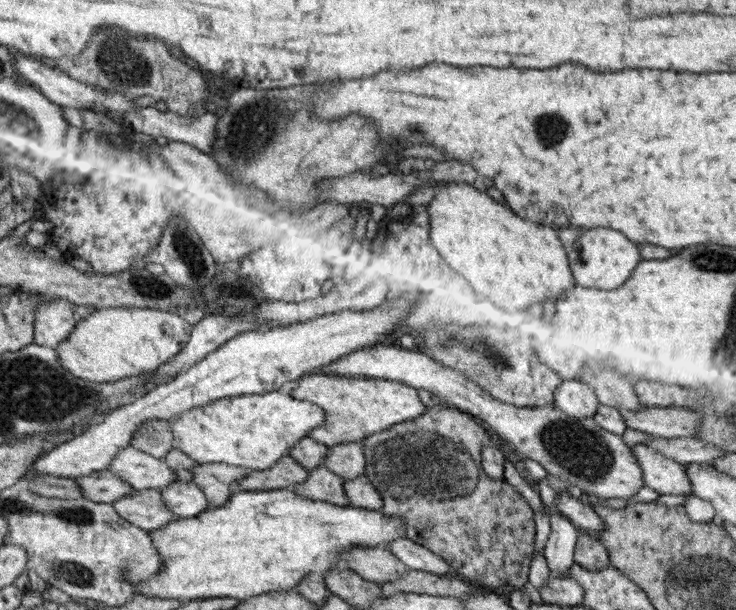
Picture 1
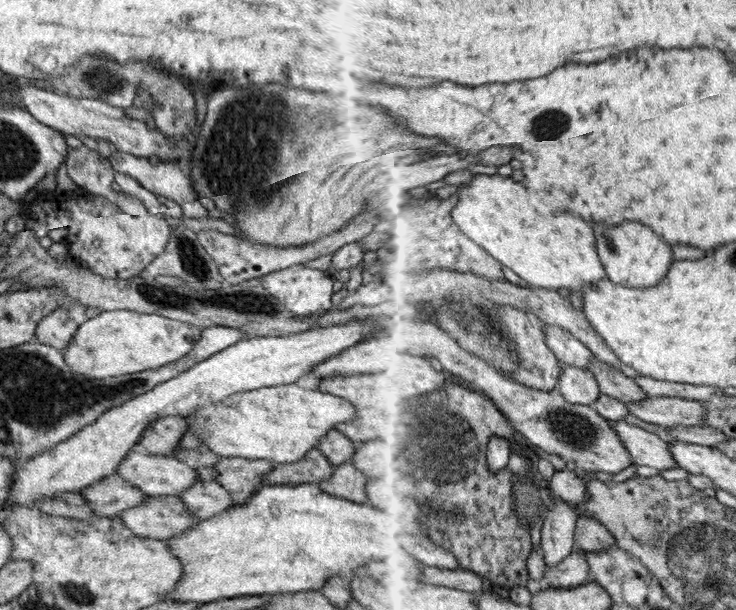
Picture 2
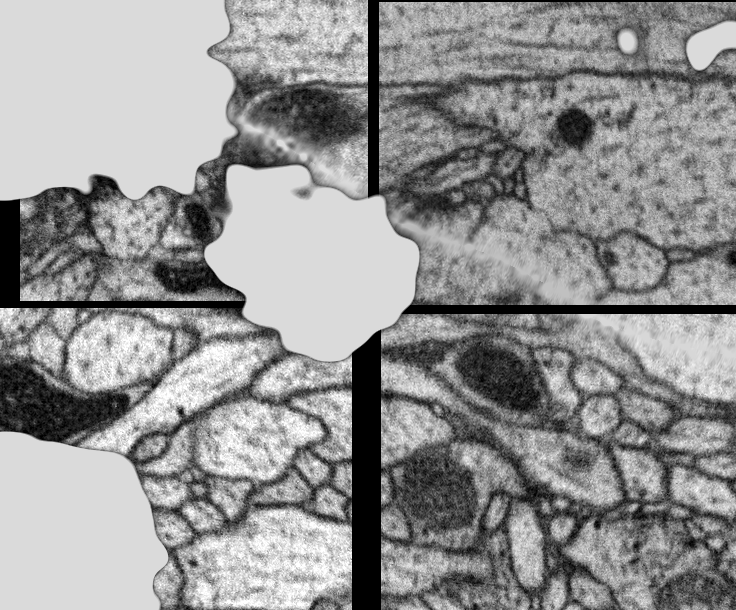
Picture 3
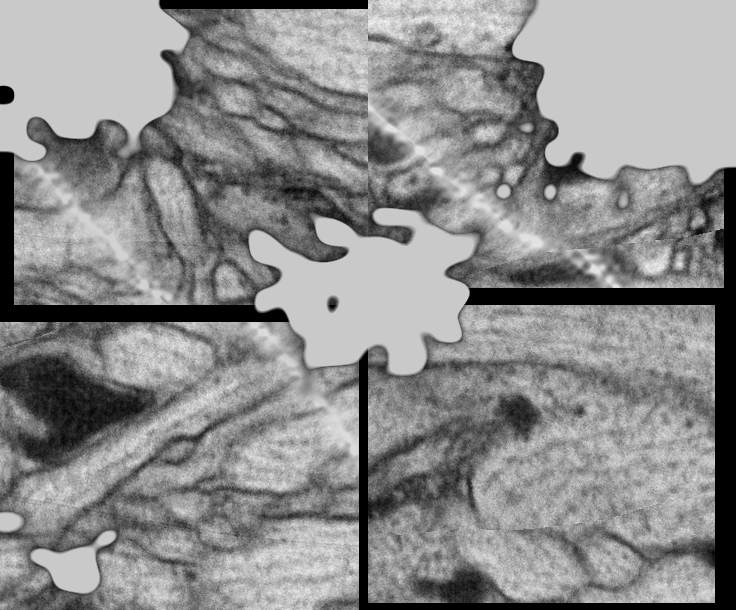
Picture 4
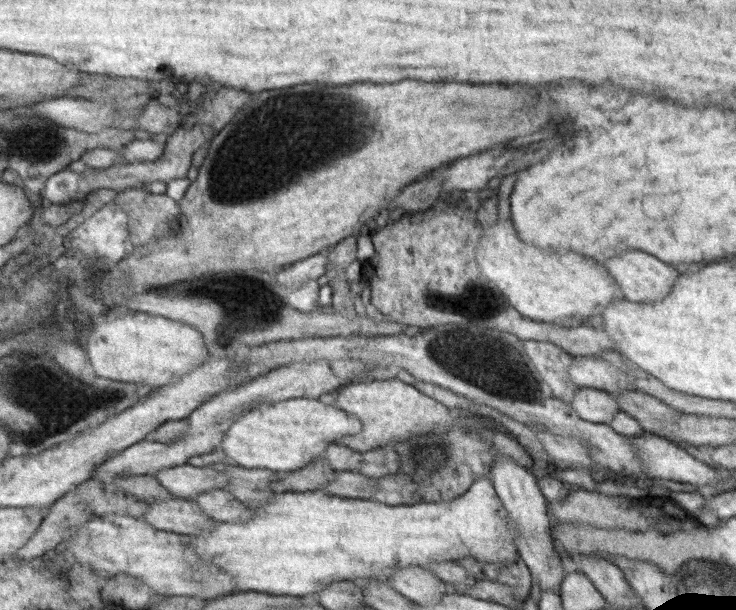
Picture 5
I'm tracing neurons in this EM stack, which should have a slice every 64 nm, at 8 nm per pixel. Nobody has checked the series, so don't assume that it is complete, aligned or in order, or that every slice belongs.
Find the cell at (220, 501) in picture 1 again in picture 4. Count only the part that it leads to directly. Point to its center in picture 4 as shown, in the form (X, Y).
(247, 513)

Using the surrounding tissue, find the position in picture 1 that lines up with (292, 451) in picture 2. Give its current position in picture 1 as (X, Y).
(275, 460)

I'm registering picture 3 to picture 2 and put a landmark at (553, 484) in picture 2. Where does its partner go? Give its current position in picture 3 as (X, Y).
(549, 531)

